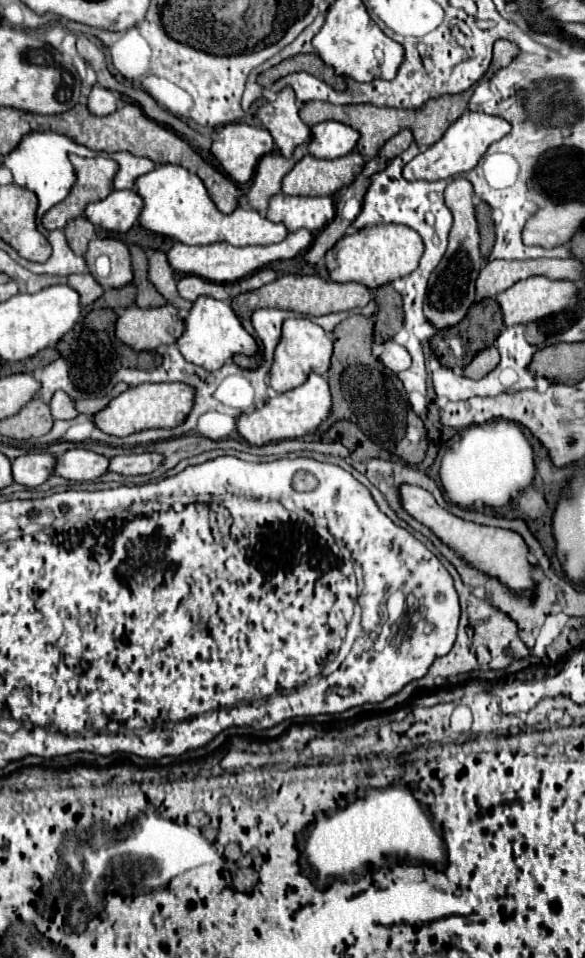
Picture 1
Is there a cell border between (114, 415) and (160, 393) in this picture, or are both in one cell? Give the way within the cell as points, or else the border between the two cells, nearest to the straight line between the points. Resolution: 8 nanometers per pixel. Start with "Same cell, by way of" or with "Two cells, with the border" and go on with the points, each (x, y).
Same cell, by way of (137, 406)

